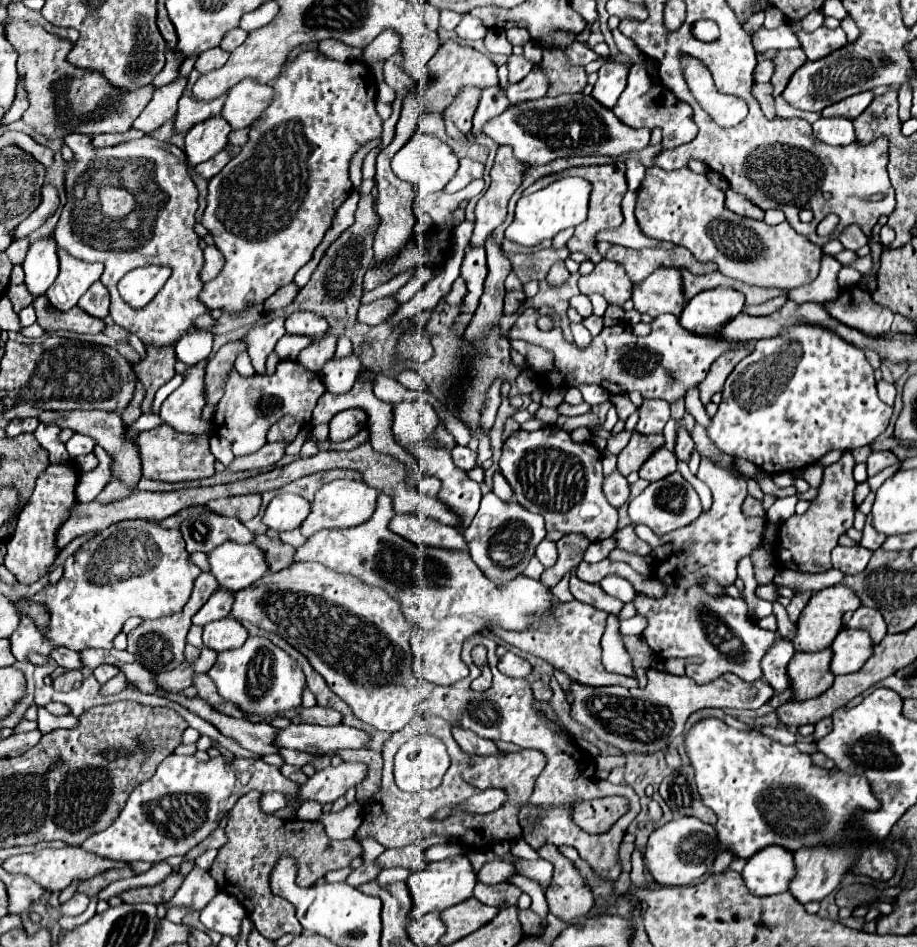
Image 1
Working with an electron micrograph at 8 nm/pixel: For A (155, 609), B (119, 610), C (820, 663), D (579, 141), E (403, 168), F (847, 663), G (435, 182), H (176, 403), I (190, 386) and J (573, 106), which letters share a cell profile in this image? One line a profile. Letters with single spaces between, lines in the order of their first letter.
A B
C
D J
E G
F
H I

